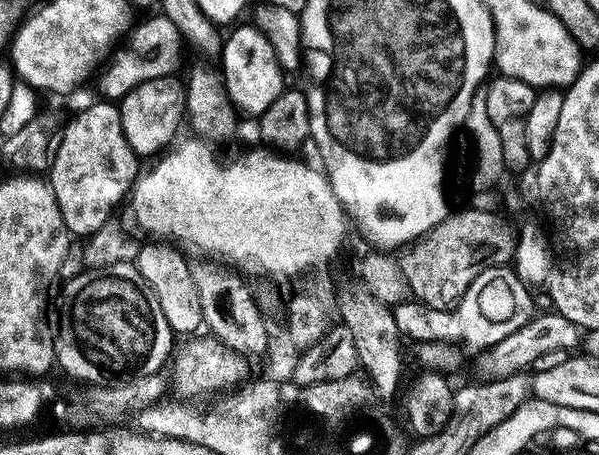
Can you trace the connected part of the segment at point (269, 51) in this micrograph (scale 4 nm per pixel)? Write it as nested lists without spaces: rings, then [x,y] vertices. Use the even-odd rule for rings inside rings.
[[[252,24],[238,26],[230,35],[228,33],[225,35],[220,55],[221,62],[220,78],[224,83],[226,95],[243,115],[262,115],[282,94],[283,68],[278,63],[272,44]]]

